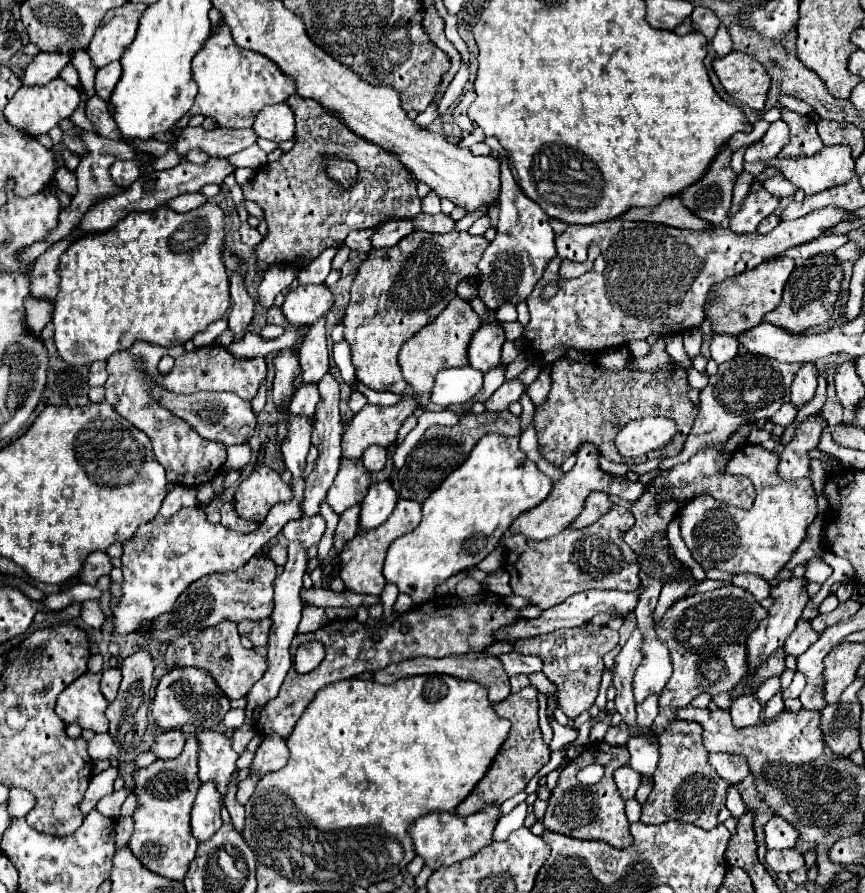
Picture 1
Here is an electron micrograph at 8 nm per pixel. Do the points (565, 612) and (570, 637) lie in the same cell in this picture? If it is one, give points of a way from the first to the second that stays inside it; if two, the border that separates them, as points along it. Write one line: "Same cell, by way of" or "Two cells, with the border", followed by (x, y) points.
Two cells, with the border (513, 645), (517, 643), (517, 640), (548, 634), (561, 628), (574, 628), (591, 622)

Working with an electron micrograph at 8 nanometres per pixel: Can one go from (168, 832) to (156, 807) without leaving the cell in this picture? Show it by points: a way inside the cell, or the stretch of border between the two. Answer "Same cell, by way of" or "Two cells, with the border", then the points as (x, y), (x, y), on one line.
Same cell, by way of (163, 820)

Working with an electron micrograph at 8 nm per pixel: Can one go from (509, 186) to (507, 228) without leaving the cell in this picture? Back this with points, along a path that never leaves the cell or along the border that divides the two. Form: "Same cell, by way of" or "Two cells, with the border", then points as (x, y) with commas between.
Same cell, by way of (506, 207)

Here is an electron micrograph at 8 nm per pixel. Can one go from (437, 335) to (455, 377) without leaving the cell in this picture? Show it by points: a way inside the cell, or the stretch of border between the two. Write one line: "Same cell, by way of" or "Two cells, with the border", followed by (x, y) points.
Two cells, with the border (428, 397), (432, 392), (435, 383), (435, 376), (441, 370), (452, 368), (453, 366), (468, 365)

